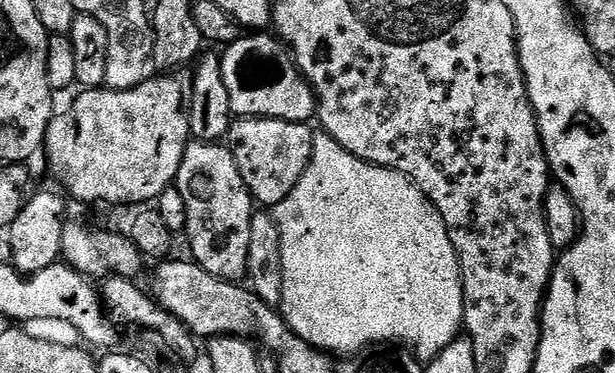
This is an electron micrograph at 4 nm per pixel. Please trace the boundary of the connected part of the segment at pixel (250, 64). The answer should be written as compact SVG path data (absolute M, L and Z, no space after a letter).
M245 33L242 39L234 38L220 52L223 85L227 85L229 109L237 117L256 117L258 119L282 119L296 123L309 123L314 118L317 101L309 81L302 77L301 70L293 62L288 47L273 33Z

